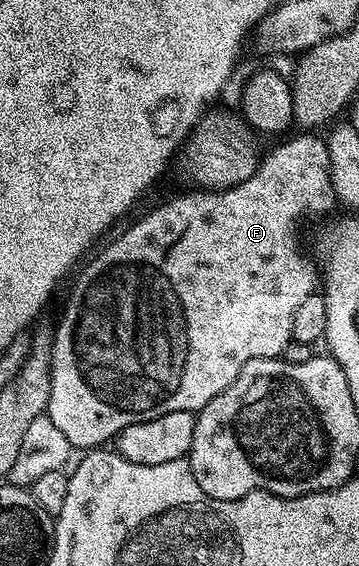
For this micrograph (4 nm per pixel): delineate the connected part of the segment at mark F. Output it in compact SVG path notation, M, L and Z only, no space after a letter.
M297 132L294 138L286 137L269 155L262 157L257 170L250 178L226 190L190 189L190 194L177 194L166 200L162 206L154 208L150 214L133 222L114 242L109 242L84 263L85 271L77 278L69 303L61 314L61 323L53 330L53 351L51 352L51 392L47 416L63 436L67 436L70 447L88 452L94 448L112 443L118 434L131 424L143 420L155 420L167 416L167 412L199 411L219 392L223 392L239 376L243 364L260 358L280 358L287 344L293 341L295 311L307 296L315 293L319 286L319 266L301 251L301 221L316 214L329 214L338 205L331 184L327 144L317 132Z

